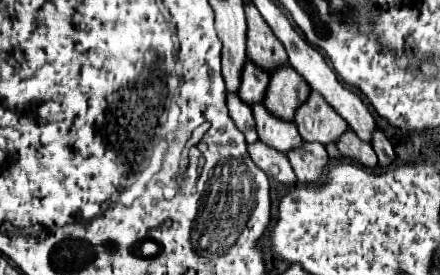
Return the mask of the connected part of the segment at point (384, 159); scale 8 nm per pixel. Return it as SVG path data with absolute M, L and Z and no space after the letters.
M377 126L375 132L373 132L371 144L373 144L375 154L379 156L379 164L381 164L381 166L389 166L389 164L395 160L393 146L391 146L391 142L387 140L387 136L383 134L383 130L379 130L379 126Z

